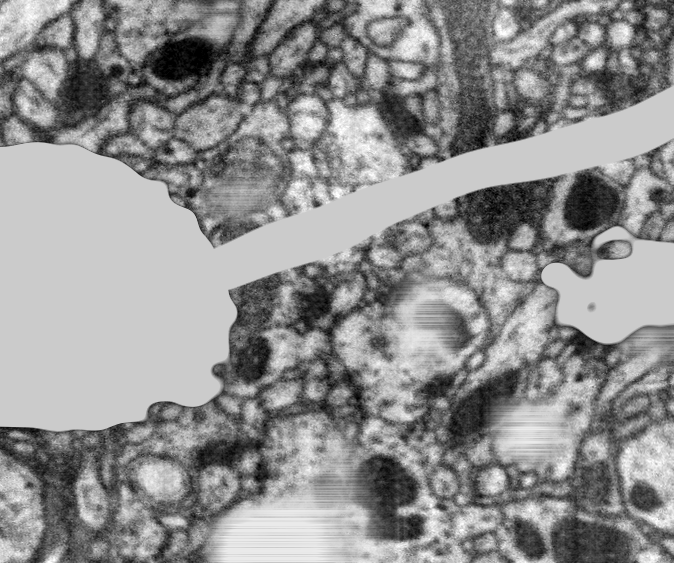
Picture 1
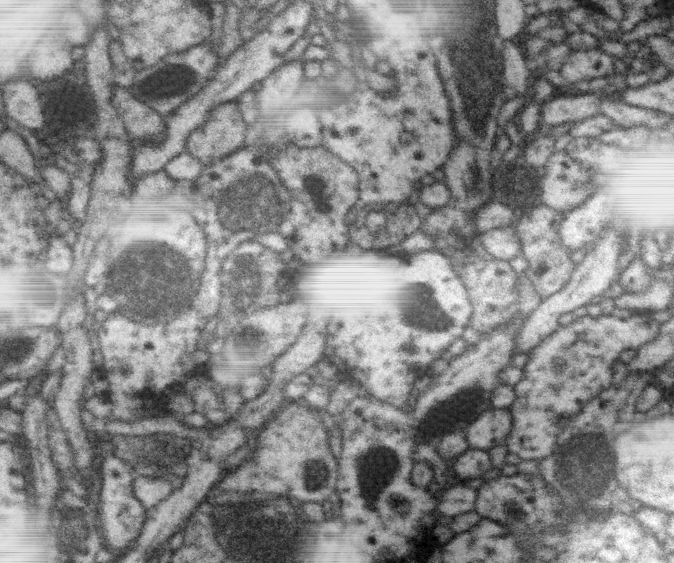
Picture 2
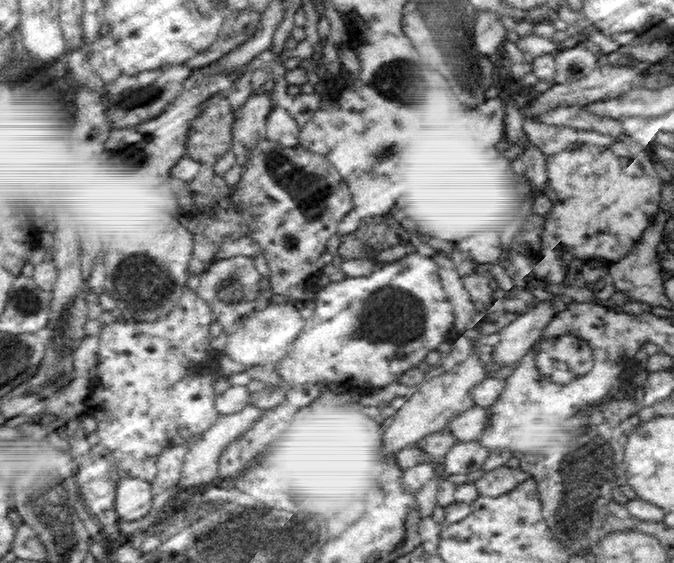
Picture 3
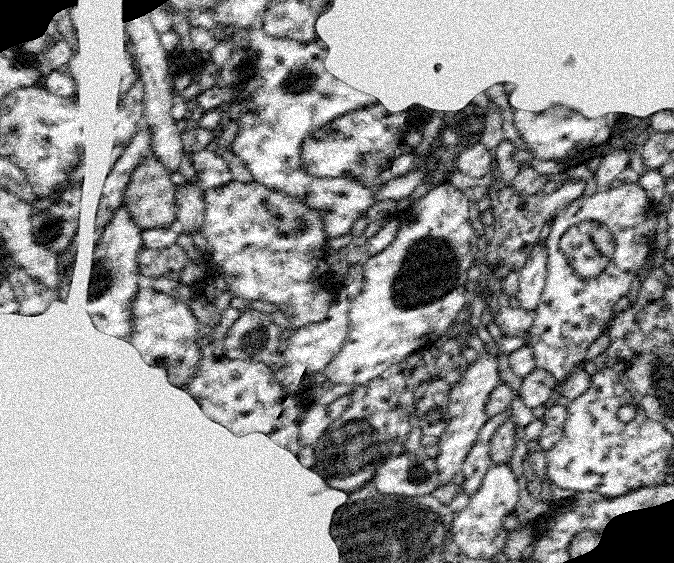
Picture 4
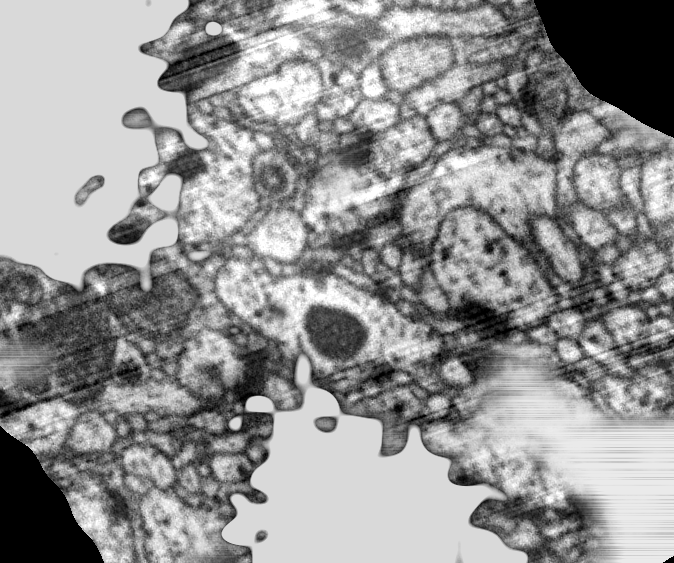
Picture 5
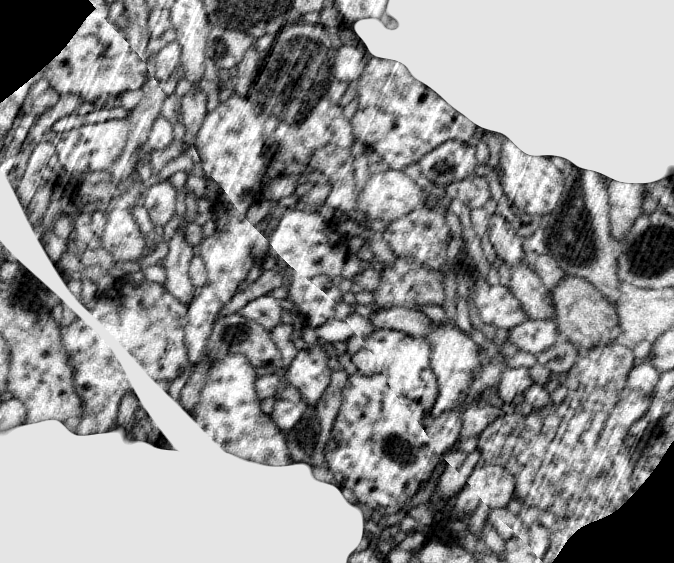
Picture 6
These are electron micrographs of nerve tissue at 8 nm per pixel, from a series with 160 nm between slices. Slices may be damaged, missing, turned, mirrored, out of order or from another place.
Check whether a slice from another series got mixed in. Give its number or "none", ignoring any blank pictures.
none

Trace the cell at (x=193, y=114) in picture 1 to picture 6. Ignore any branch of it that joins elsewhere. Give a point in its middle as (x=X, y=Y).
(x=587, y=317)

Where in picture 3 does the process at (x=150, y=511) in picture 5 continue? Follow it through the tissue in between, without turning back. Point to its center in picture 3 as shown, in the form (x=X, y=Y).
(x=504, y=543)

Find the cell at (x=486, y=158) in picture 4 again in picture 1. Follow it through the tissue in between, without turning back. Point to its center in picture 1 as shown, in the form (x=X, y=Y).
(x=521, y=265)

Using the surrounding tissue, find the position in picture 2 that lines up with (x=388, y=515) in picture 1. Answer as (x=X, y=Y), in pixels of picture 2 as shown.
(x=382, y=499)

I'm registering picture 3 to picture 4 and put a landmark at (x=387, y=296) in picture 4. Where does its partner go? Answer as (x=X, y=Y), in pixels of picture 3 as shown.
(x=333, y=321)

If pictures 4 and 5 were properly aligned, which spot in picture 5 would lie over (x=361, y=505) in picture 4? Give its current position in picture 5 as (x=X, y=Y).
(x=105, y=321)

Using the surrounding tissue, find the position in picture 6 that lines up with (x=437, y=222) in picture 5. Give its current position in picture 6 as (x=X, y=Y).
(x=407, y=349)

